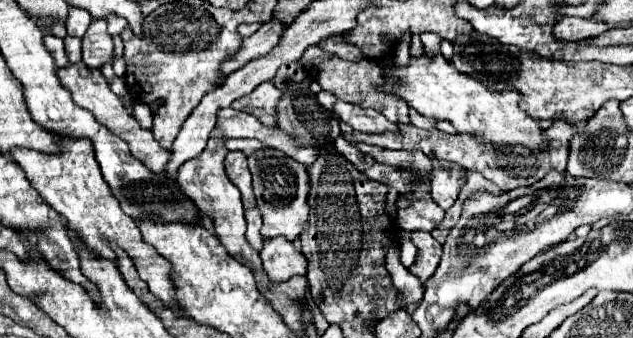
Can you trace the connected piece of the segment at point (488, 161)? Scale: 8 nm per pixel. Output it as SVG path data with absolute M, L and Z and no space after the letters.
M587 119L583 123L577 125L569 125L563 121L555 121L547 131L547 139L549 139L549 149L541 151L541 153L531 153L529 149L523 147L491 147L491 145L483 145L477 139L473 139L471 135L449 135L443 133L439 129L417 129L415 125L407 123L407 125L399 125L399 133L383 133L383 135L365 135L355 131L355 139L369 143L369 145L377 145L383 149L421 149L425 155L429 157L437 157L437 159L447 159L453 163L459 163L461 167L469 169L469 171L477 171L481 173L485 179L493 181L501 191L511 191L515 187L527 187L537 183L539 179L543 179L549 171L559 171L565 173L567 169L567 159L569 159L569 141L575 133L579 133L579 129L583 129L583 125L587 123Z

